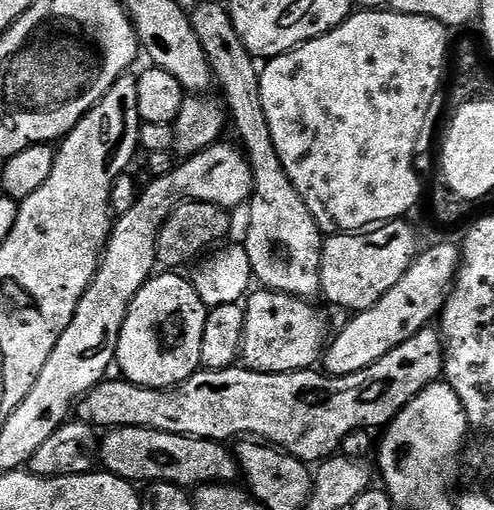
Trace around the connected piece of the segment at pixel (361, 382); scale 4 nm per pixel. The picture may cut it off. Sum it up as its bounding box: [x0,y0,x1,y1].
[75,327,444,463]

